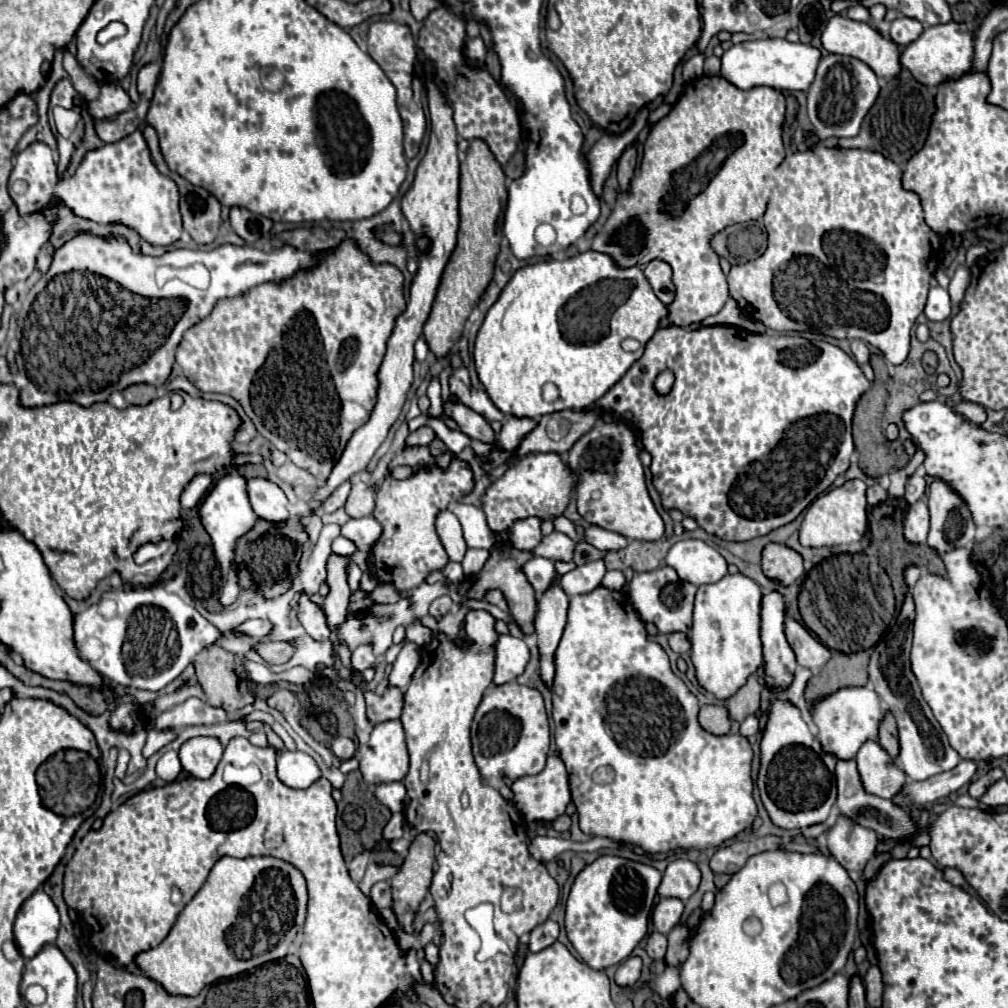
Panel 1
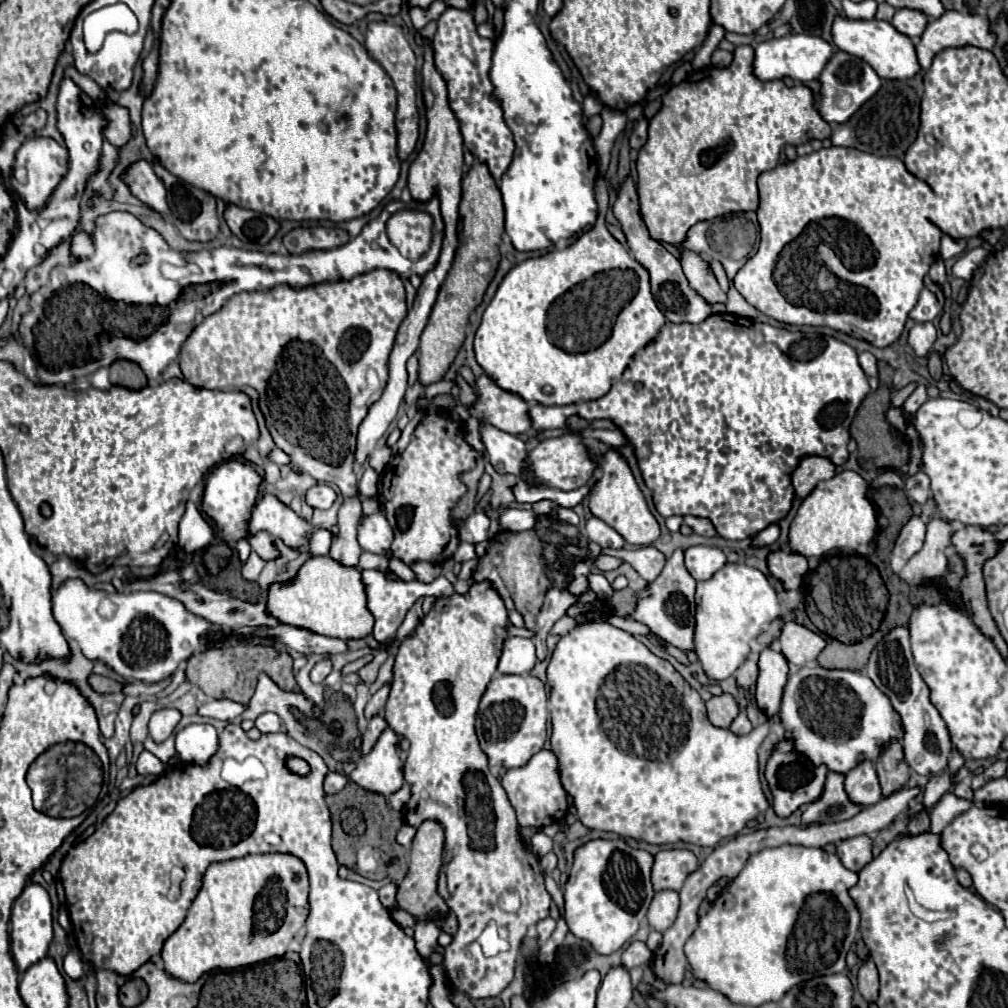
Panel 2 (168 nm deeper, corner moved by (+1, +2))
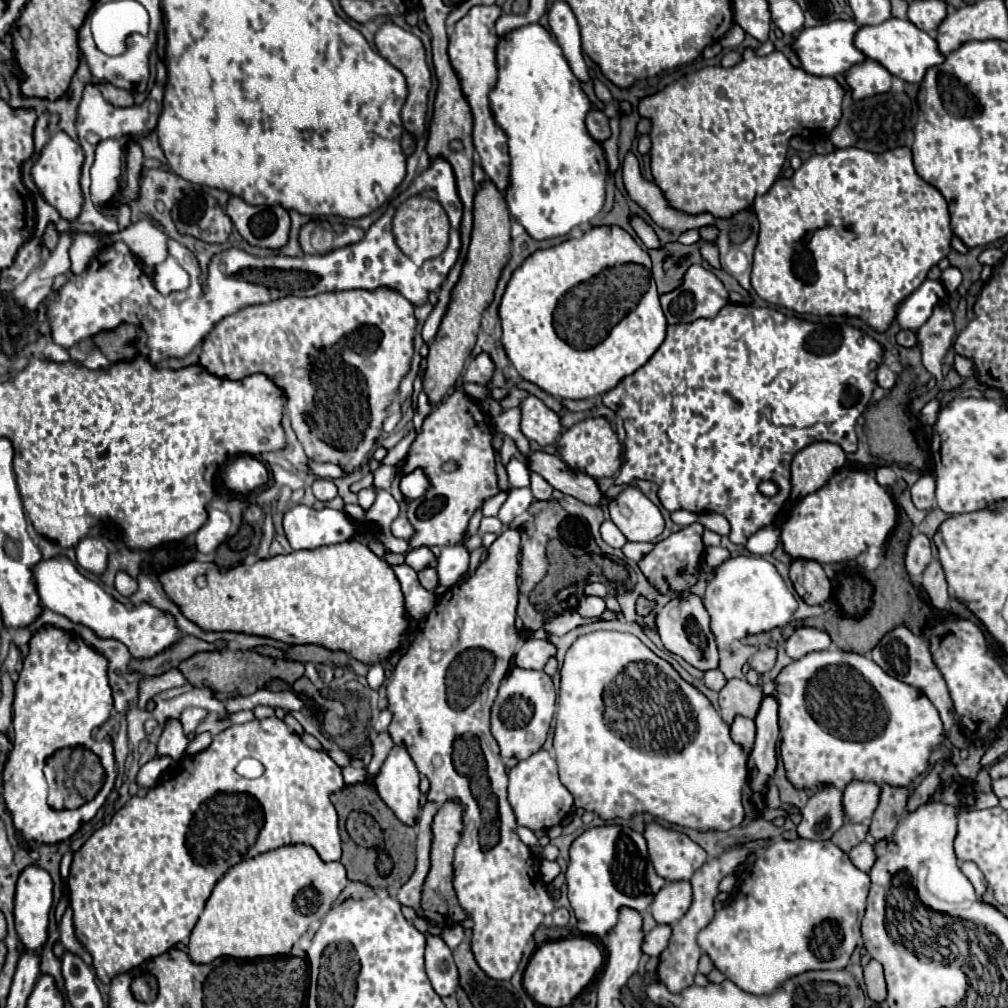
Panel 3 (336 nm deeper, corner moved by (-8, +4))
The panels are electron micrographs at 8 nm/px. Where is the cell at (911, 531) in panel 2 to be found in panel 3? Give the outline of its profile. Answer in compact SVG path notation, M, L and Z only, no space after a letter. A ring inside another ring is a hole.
M916 533L910 543L908 543L908 551L906 551L906 571L912 577L920 577L924 567L932 561L932 543L926 535Z

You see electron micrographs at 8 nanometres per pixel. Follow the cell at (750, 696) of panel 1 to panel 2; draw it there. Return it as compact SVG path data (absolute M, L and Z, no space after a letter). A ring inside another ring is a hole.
M747 659L747 661L745 661L745 663L735 671L737 687L741 687L741 689L749 691L749 689L755 685L755 681L757 681L757 673L759 673L757 663L755 663L755 661L751 661L751 659Z

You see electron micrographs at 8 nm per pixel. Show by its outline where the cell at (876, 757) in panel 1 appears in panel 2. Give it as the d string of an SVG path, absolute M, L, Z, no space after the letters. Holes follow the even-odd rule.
M865 759L845 775L845 791L853 803L867 807L875 805L883 797L873 761Z

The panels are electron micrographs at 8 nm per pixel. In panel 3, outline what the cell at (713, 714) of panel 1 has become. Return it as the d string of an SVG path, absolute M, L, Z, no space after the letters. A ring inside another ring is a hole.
M730 679L720 691L720 713L726 723L732 723L736 715L754 719L764 699L760 685L750 685L746 679Z

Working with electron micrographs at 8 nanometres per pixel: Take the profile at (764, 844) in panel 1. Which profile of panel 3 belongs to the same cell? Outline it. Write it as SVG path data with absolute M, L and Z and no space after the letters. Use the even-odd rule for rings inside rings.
M752 841L748 845L742 845L742 847L736 847L736 849L730 849L728 853L722 853L720 857L716 859L710 859L706 861L690 879L692 883L692 891L694 891L694 899L692 899L692 905L688 909L688 913L674 925L672 929L672 937L670 937L670 943L668 947L662 951L660 955L660 963L658 963L658 981L662 985L666 985L666 989L670 993L680 993L684 991L686 987L694 985L694 975L698 973L698 959L700 959L700 947L696 943L696 935L700 929L704 929L712 917L714 917L714 899L718 895L718 883L722 881L722 877L726 875L736 875L736 873L742 873L744 865L746 865L746 855L756 851L758 847L766 845L766 841Z

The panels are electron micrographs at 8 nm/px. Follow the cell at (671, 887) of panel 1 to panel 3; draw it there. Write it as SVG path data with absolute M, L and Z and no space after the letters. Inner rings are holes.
M656 821L646 823L642 835L648 843L648 855L656 873L668 881L688 881L708 857L706 851L684 833L666 829Z

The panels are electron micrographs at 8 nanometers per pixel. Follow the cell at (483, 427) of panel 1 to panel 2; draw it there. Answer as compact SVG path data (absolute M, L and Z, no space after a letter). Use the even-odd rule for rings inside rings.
M481 423L479 431L487 447L489 463L495 467L495 471L523 475L525 457L527 457L525 441L511 433L503 433L501 429L495 429L489 423Z

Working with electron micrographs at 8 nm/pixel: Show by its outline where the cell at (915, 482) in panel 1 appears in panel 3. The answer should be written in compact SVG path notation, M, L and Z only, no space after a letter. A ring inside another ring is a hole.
M930 475L920 477L914 485L912 485L912 501L918 509L932 509L934 507L934 479Z

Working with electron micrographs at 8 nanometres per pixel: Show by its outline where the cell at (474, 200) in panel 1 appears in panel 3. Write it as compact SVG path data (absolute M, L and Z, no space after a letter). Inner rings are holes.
M484 181L474 197L474 231L472 231L466 263L460 281L452 291L452 301L446 311L446 317L434 341L430 343L430 353L426 357L428 365L424 373L424 393L428 395L430 405L438 405L448 395L448 391L456 385L464 369L464 363L470 357L470 351L474 349L482 313L492 303L496 283L508 259L510 259L510 213L506 207L506 199L494 187L494 183Z

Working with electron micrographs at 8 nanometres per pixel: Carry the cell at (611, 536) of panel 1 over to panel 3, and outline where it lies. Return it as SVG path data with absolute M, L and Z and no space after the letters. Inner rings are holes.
M604 521L602 527L600 527L600 533L602 533L602 539L604 539L610 547L620 549L620 547L624 547L624 543L626 543L626 537L620 533L620 529L618 529L612 521Z

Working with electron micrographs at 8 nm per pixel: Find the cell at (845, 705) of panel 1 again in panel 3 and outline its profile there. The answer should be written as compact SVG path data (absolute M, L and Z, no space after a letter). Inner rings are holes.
M842 649L814 651L786 665L776 677L776 701L780 703L780 757L796 789L812 789L818 781L836 789L844 789L850 781L910 787L928 769L930 753L948 739L940 713L926 695L882 671L870 657Z

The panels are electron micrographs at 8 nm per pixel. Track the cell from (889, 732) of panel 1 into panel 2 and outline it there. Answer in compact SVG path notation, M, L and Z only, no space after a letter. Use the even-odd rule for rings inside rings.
M897 739L889 741L885 751L879 755L875 769L877 769L879 783L885 797L901 789L909 781L909 767L903 761L903 747Z

